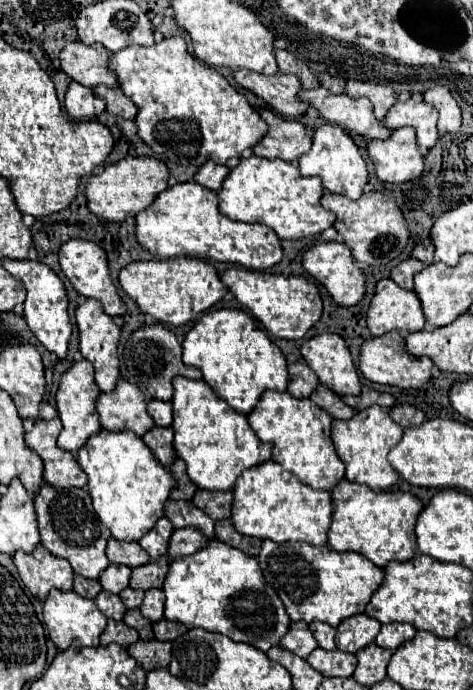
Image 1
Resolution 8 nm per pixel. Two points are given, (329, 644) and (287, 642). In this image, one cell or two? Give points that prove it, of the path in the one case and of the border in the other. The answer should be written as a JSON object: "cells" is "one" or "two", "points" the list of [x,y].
{"cells":"two","points":[[308,623],[310,631],[312,631],[313,636],[317,641],[318,647]]}

